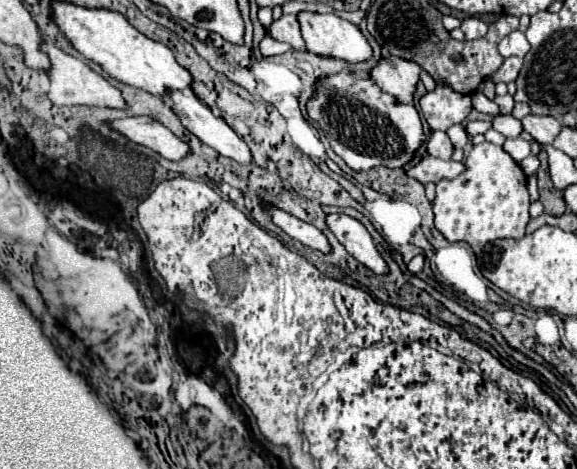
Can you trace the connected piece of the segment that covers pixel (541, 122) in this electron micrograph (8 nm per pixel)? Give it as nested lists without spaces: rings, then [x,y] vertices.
[[[527,115],[521,123],[523,131],[527,131],[541,145],[553,143],[553,139],[561,131],[561,123],[551,115]]]

